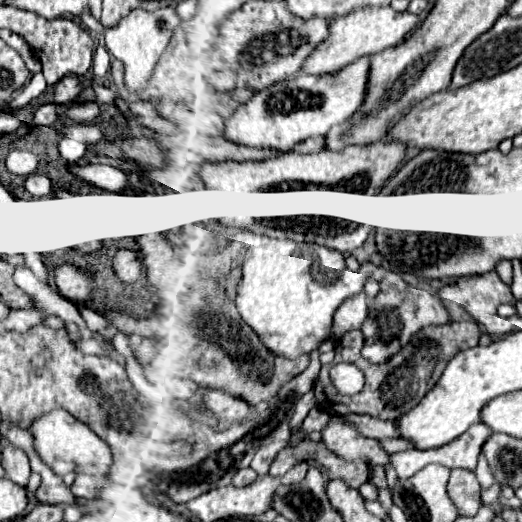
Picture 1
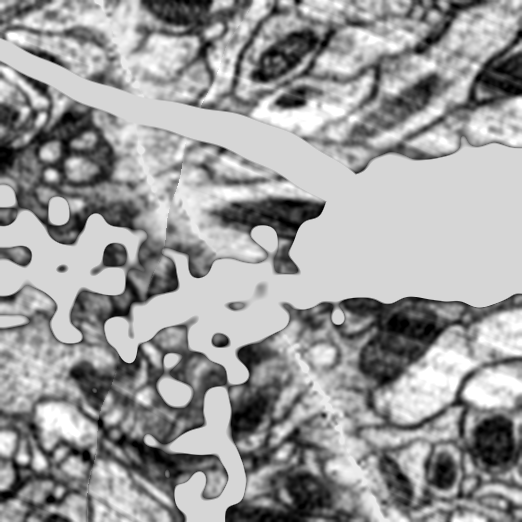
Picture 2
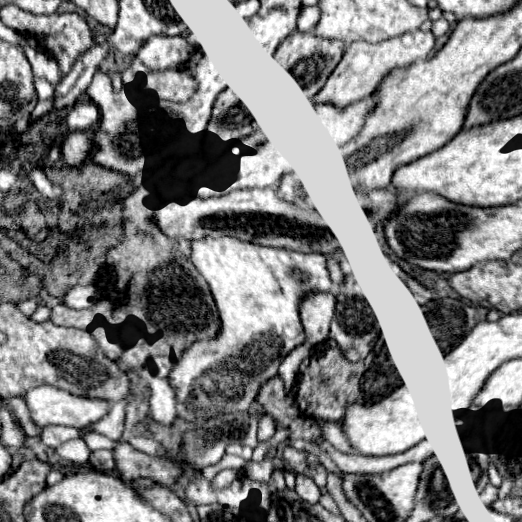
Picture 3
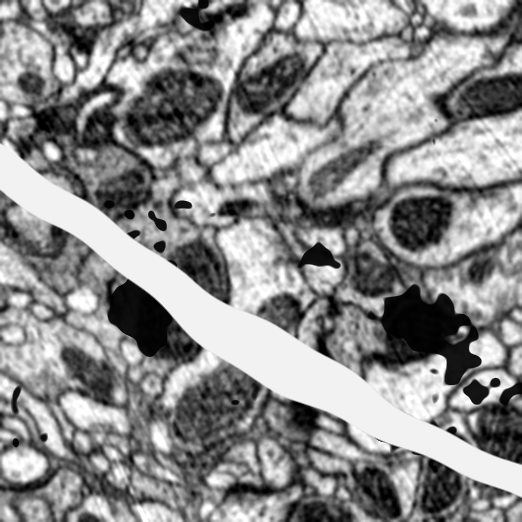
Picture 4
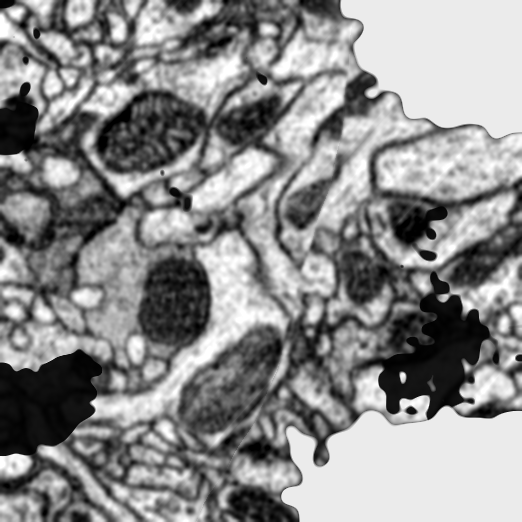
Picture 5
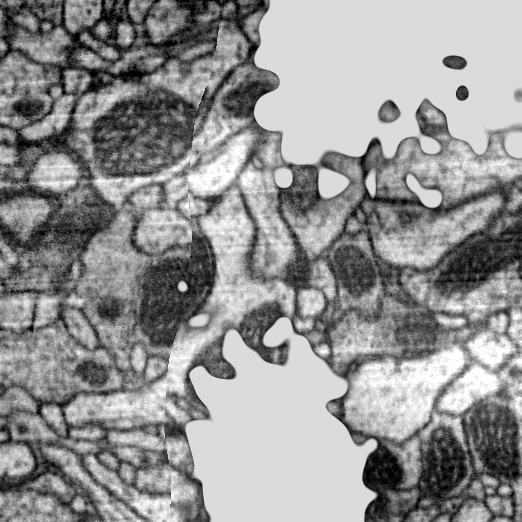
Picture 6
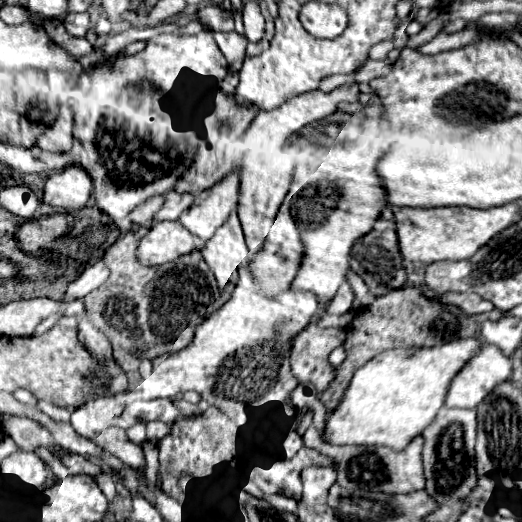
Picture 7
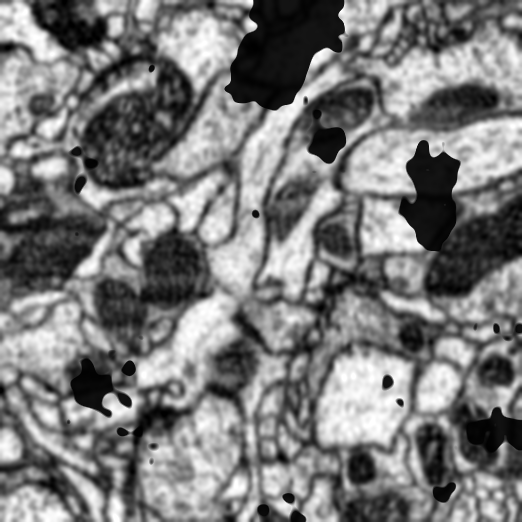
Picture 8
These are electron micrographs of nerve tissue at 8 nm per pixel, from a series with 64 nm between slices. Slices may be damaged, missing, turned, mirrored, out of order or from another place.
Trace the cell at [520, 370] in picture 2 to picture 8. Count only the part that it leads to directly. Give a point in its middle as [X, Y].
[440, 382]

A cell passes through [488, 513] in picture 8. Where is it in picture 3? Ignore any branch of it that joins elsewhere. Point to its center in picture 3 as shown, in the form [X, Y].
[517, 508]

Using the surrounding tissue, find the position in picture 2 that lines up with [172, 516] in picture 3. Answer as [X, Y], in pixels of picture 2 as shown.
[171, 514]

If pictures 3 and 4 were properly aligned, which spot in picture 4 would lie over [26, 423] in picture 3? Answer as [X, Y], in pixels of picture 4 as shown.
[55, 427]

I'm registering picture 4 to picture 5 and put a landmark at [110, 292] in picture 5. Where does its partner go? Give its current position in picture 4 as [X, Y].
[102, 297]

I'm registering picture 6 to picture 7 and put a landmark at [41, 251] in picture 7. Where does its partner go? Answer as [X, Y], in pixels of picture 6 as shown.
[23, 237]

